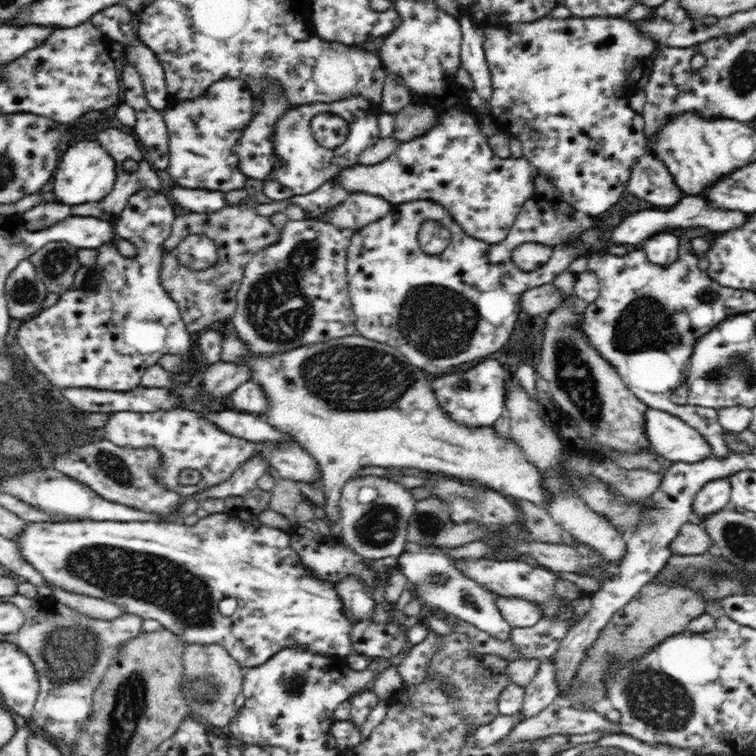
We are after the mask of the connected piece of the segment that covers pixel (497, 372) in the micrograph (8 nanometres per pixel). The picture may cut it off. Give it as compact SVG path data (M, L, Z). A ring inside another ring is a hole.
M484 360L470 370L452 372L430 380L430 389L436 395L438 407L454 422L465 424L468 428L482 428L493 426L502 415L507 415L506 384L510 380L511 374L504 374L504 368L498 360Z

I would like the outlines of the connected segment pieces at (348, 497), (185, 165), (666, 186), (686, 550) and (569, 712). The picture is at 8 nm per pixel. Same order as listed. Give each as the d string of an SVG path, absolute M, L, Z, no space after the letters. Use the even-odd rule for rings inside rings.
M376 476L352 478L344 483L338 503L340 538L365 559L397 557L407 542L409 520L416 506L412 492L402 484Z
M222 77L214 81L196 98L182 99L172 102L159 111L164 117L168 129L169 165L166 171L170 180L176 185L186 188L230 192L244 188L246 175L238 167L238 155L232 151L237 145L238 138L242 138L249 122L254 118L254 94L244 79L238 77Z
M646 152L638 160L637 163L631 166L631 175L627 180L625 190L635 195L637 200L650 202L654 208L678 204L682 200L681 188L676 185L673 176L661 159Z
M697 521L684 523L678 534L671 540L669 549L671 554L682 556L699 555L710 550L713 540L705 528Z
M562 696L555 698L555 701L550 705L541 710L536 716L529 719L520 721L505 737L501 738L502 747L503 744L512 744L512 742L532 741L535 738L552 736L552 734L584 734L592 731L600 731L600 733L620 733L618 723L609 721L603 715L596 713L592 709L580 709L570 706L564 702Z

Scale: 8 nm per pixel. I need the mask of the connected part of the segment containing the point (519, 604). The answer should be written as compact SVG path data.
M500 595L497 602L502 617L506 619L511 628L534 626L543 617L542 609L536 605L536 602Z

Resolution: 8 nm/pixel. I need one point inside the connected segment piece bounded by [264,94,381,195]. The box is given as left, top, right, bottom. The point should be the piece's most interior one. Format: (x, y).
(305, 165)

